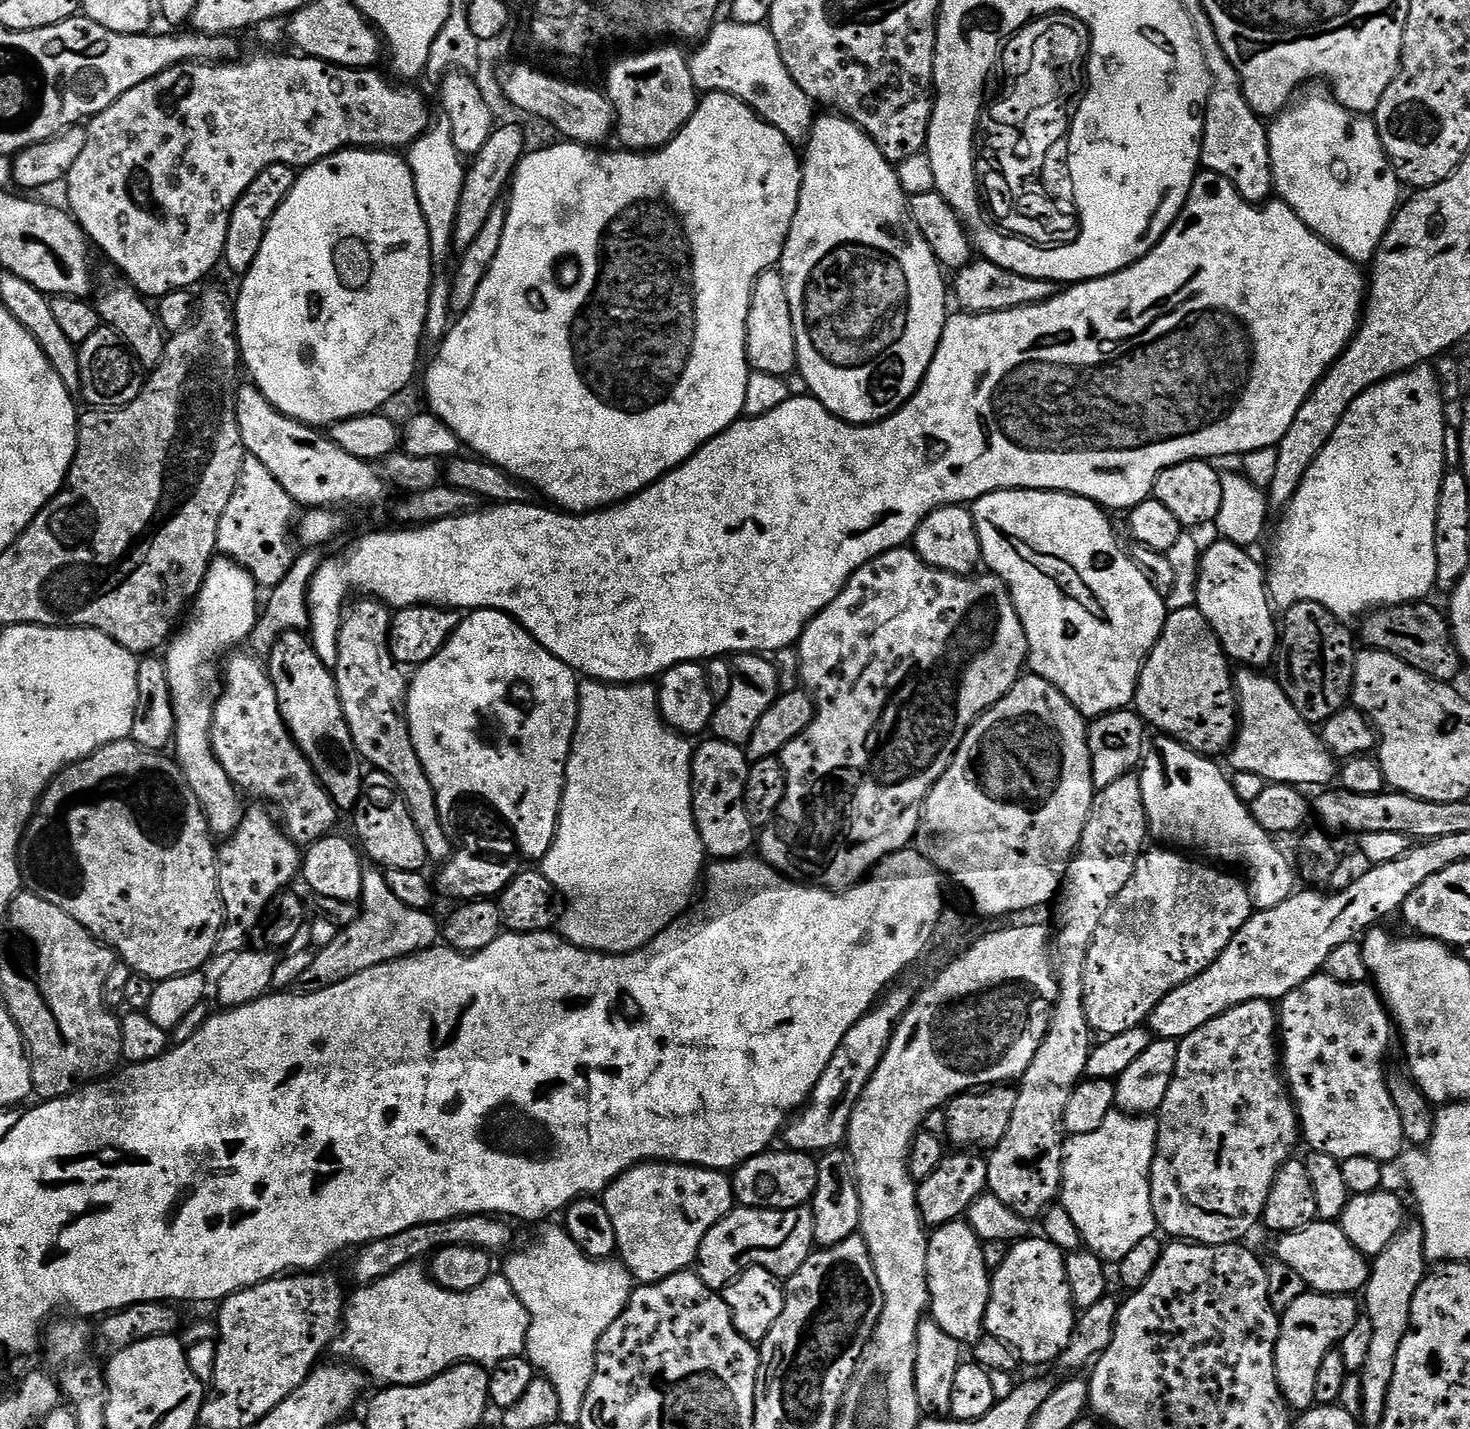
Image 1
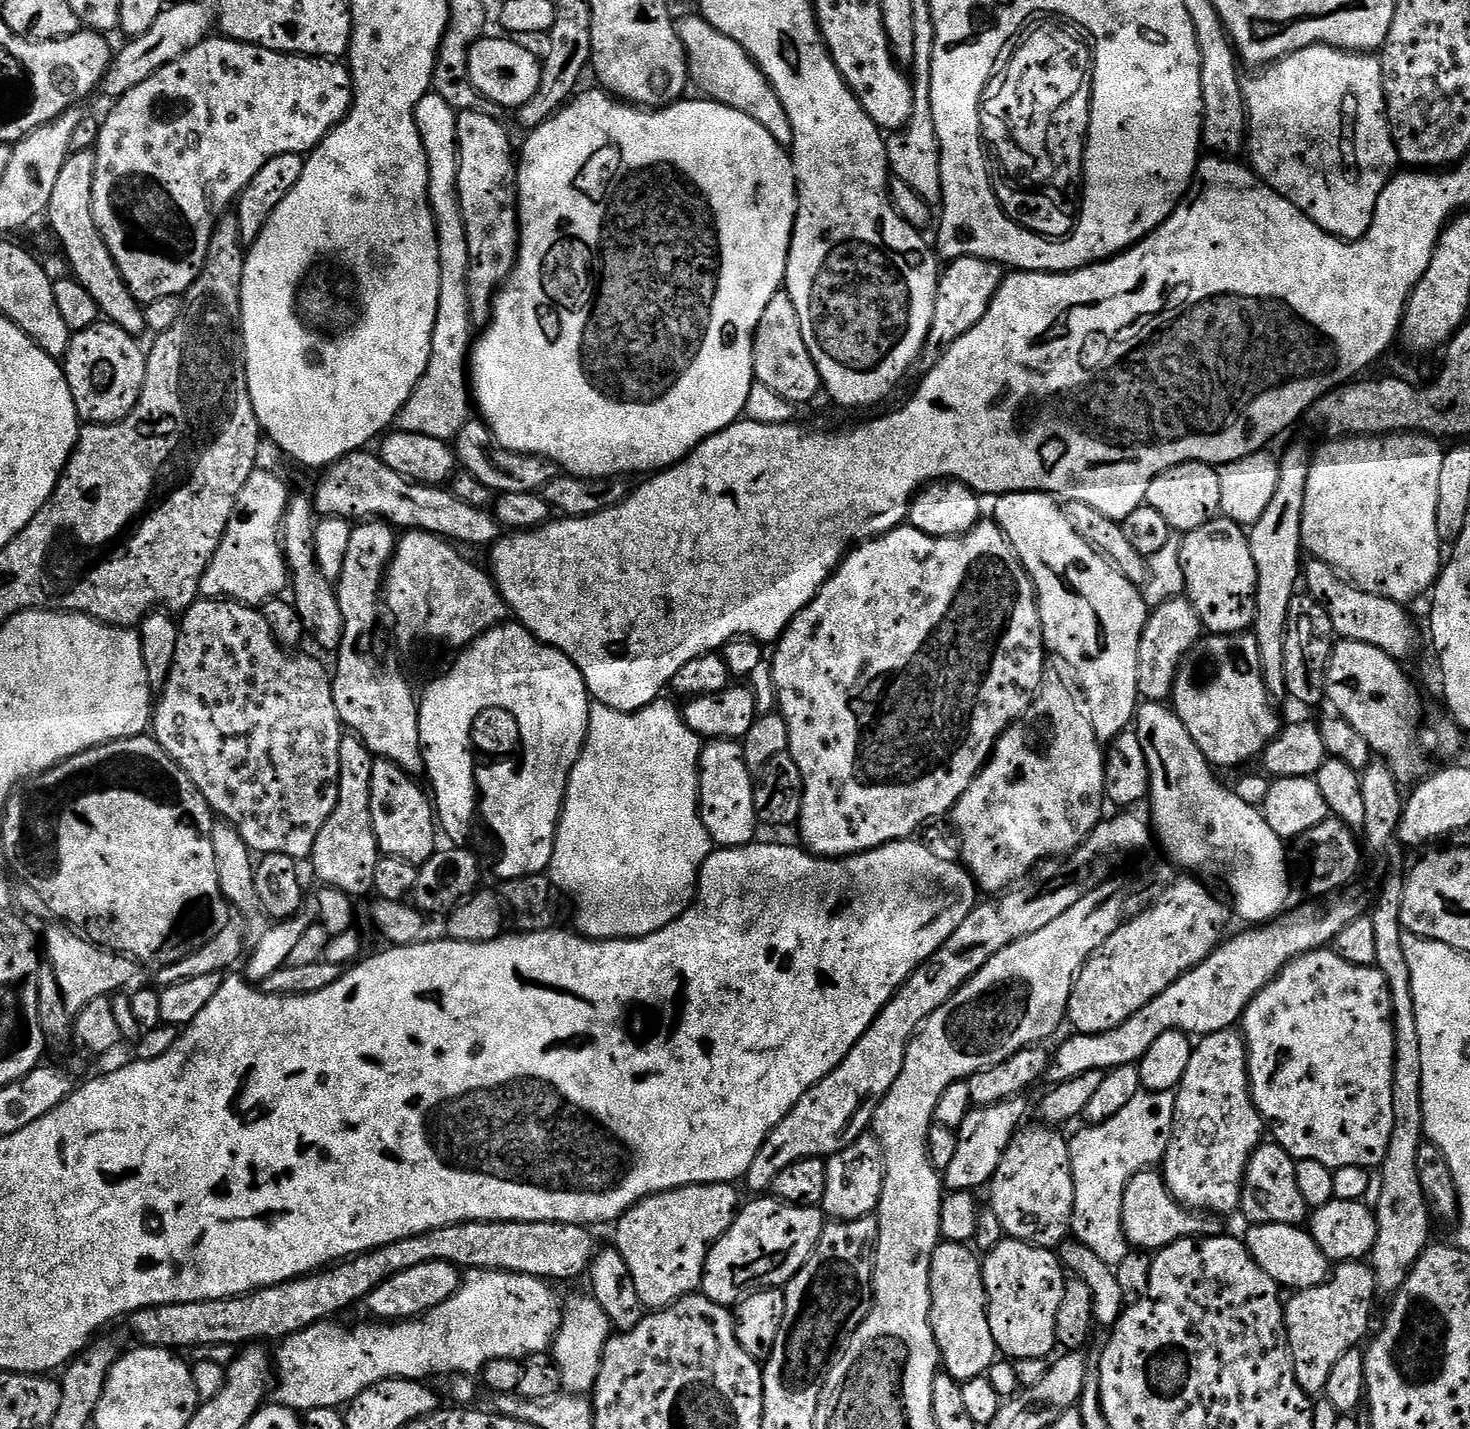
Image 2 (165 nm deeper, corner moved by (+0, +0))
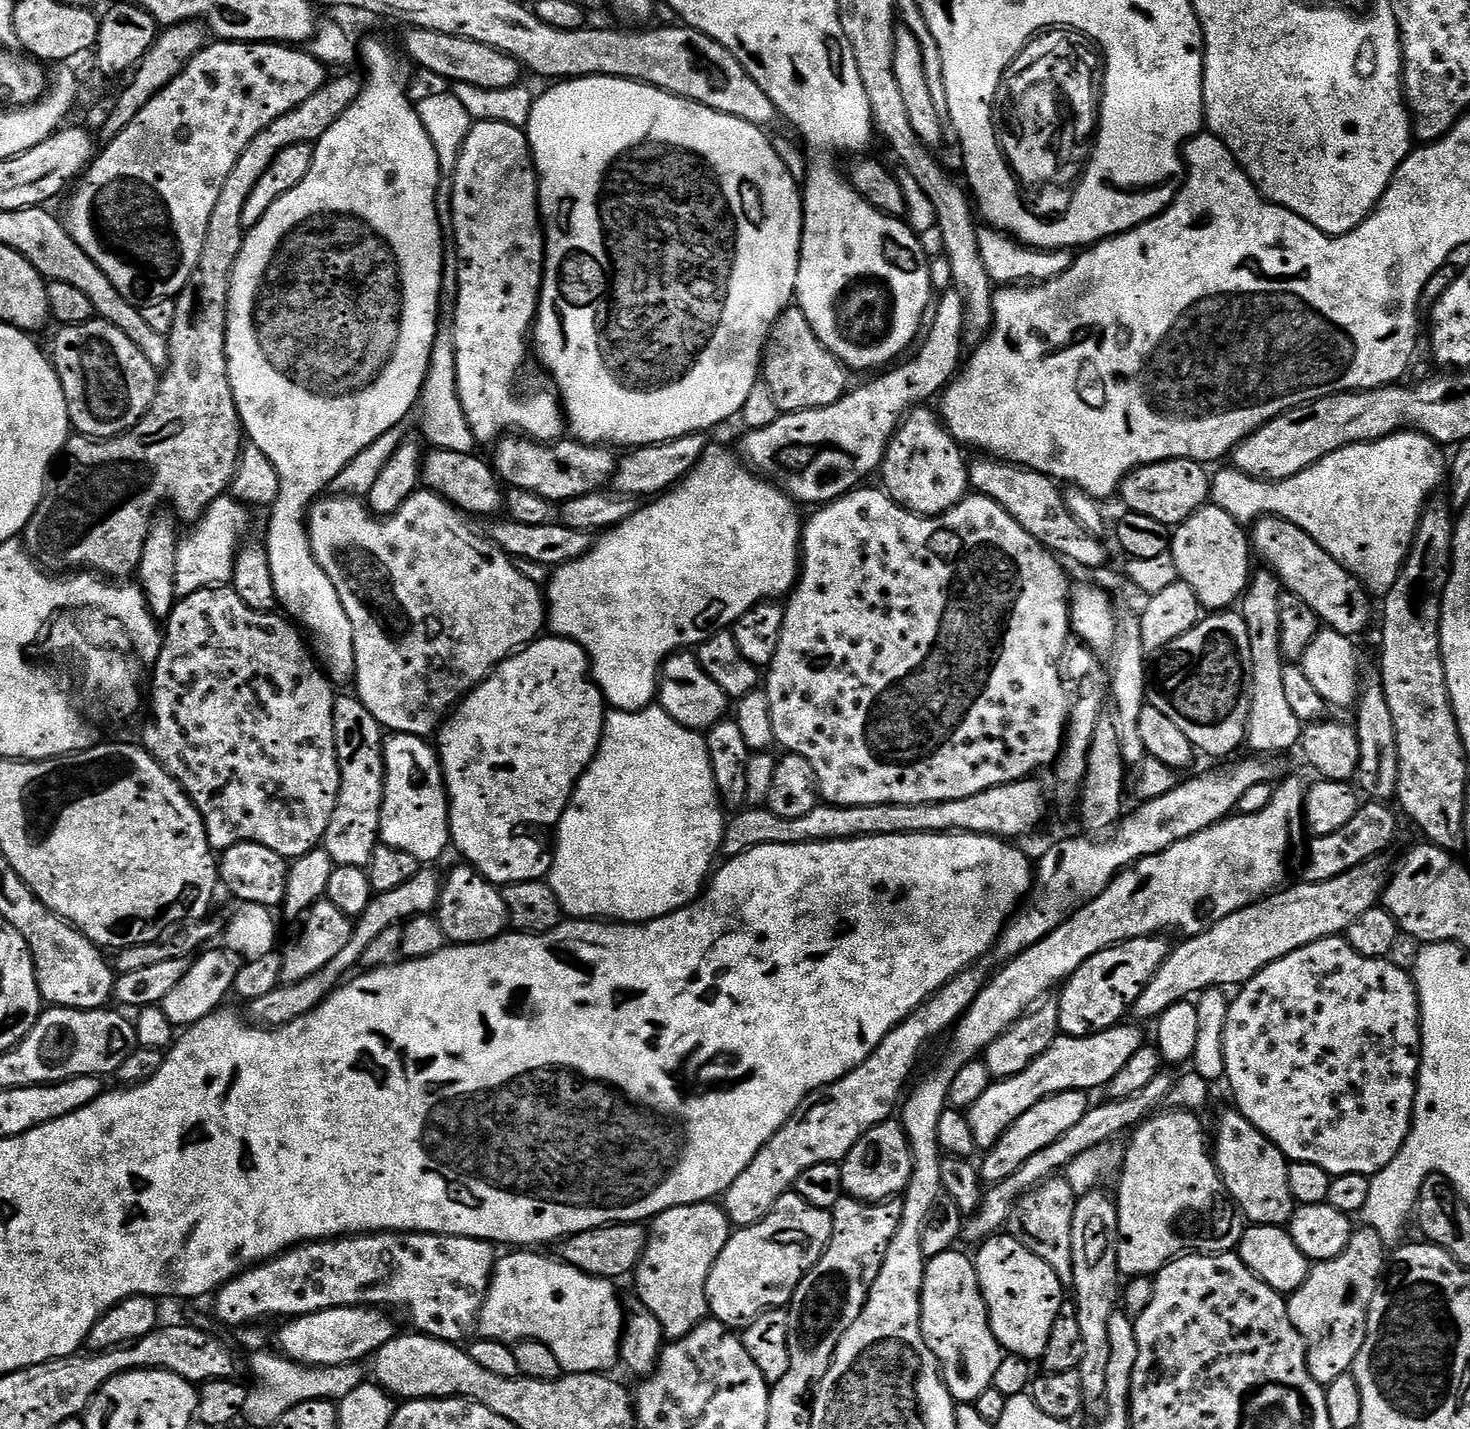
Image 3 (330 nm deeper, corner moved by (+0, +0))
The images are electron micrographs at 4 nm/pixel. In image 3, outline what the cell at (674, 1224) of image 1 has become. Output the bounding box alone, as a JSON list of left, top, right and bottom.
[634,1202,733,1341]

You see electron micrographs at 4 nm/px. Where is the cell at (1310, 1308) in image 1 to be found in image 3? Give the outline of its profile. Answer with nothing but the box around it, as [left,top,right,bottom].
[1287,1226,1386,1386]

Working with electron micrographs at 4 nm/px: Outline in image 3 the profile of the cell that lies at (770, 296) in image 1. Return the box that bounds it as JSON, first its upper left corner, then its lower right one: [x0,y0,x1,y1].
[762,306,850,413]

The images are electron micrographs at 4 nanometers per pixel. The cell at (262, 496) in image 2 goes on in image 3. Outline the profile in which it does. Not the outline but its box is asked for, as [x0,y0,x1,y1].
[174,494,249,597]

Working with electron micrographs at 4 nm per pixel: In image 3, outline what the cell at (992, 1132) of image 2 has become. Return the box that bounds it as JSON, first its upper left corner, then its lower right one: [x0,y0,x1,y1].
[966,1022,1145,1150]

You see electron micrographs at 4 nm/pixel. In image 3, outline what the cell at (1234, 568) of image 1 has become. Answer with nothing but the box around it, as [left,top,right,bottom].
[1171,503,1250,610]

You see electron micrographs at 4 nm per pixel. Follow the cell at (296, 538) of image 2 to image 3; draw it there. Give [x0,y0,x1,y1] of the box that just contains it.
[226,40,446,686]

